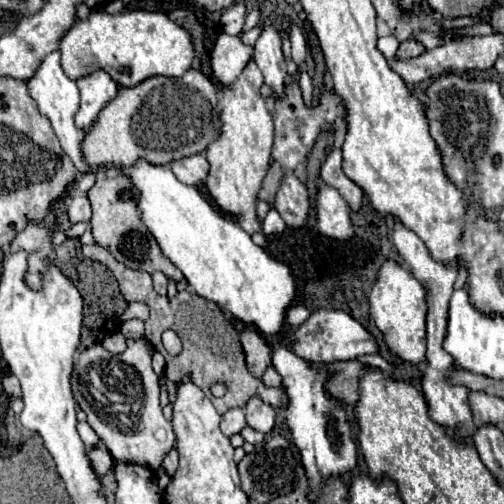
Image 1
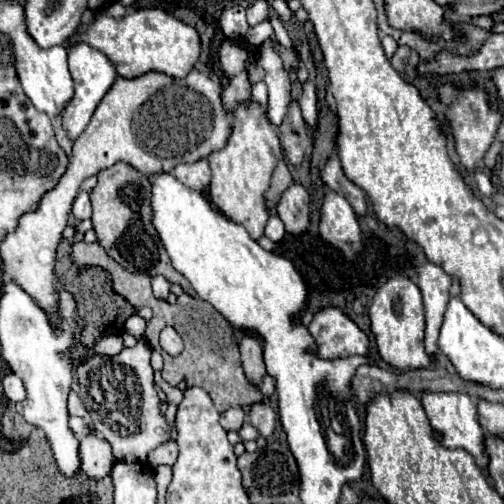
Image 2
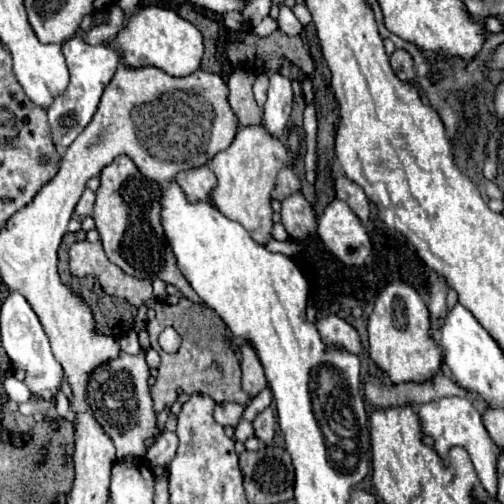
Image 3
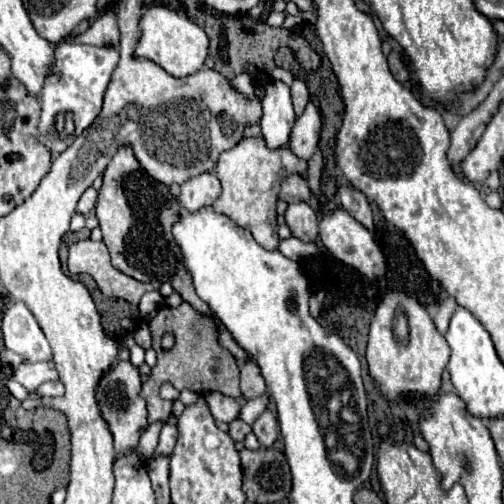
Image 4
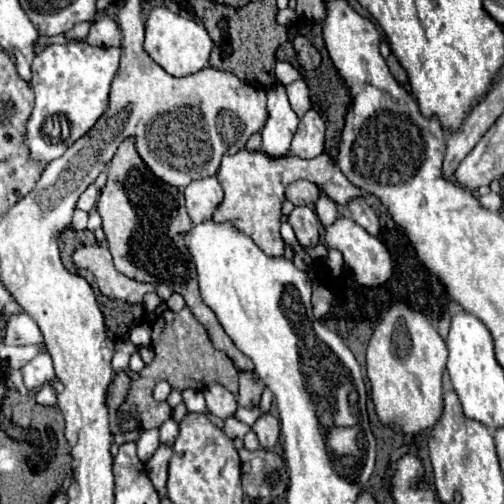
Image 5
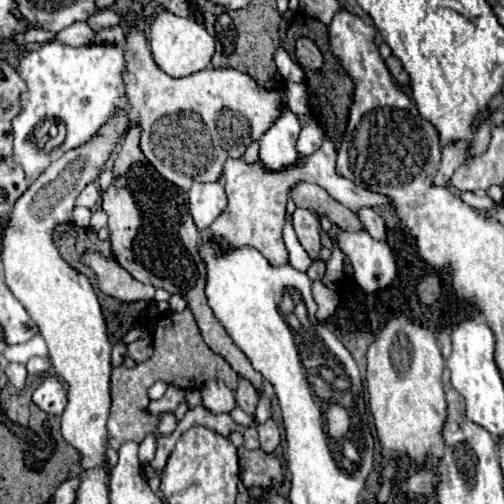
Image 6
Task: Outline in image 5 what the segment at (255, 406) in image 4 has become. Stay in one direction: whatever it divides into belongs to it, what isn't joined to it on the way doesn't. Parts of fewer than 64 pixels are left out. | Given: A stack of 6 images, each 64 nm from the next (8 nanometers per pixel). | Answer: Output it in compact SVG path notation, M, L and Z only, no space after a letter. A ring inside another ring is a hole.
M238 406L238 410L236 410L236 418L238 420L242 420L242 422L246 422L248 426L252 426L256 420L258 420L258 416L260 416L262 412L260 412L260 408L256 406L256 408L242 408L242 406Z

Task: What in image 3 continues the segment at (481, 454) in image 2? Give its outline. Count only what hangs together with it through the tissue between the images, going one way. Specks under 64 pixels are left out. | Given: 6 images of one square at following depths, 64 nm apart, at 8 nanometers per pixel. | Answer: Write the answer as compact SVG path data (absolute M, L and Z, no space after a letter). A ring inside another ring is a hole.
M446 396L446 398L440 398L440 400L432 400L428 404L420 404L418 414L420 414L420 420L422 420L424 434L434 438L436 452L440 456L446 456L452 446L462 446L470 454L472 464L474 464L478 478L480 478L482 486L486 488L486 492L490 496L496 496L496 484L498 484L498 480L496 480L496 446L490 440L490 436L488 436L488 432L482 424L478 408L468 398Z

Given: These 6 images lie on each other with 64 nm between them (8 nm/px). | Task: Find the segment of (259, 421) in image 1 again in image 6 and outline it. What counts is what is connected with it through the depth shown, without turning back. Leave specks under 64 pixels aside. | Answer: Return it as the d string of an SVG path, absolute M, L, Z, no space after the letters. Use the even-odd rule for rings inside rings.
M268 418L262 424L256 424L256 430L258 430L258 436L260 436L260 448L264 452L272 452L280 444L278 424L272 418Z

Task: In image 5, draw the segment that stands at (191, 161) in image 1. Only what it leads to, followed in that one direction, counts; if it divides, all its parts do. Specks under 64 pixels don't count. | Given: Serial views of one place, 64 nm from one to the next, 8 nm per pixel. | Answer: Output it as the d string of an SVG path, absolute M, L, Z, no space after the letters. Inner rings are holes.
M214 176L202 178L202 180L192 180L186 190L184 190L184 198L186 198L186 210L192 222L200 224L206 218L210 218L216 210L216 206L222 202L222 188L220 182Z

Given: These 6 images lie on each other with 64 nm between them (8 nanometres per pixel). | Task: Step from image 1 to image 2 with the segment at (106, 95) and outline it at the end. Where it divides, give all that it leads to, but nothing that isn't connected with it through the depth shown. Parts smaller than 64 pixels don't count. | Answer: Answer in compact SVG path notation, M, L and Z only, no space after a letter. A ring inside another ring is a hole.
M76 44L74 48L68 48L68 66L70 66L70 74L74 78L76 94L74 94L74 100L62 112L62 122L64 122L64 128L68 130L70 138L76 140L80 136L80 132L88 126L88 122L90 122L96 106L100 104L100 100L112 88L112 84L116 80L116 70L102 52L92 50L86 44Z

